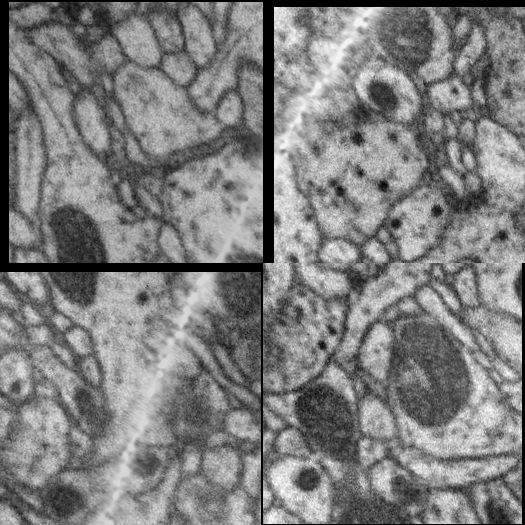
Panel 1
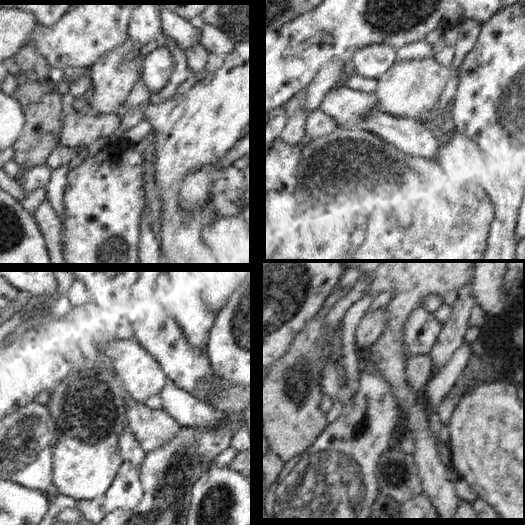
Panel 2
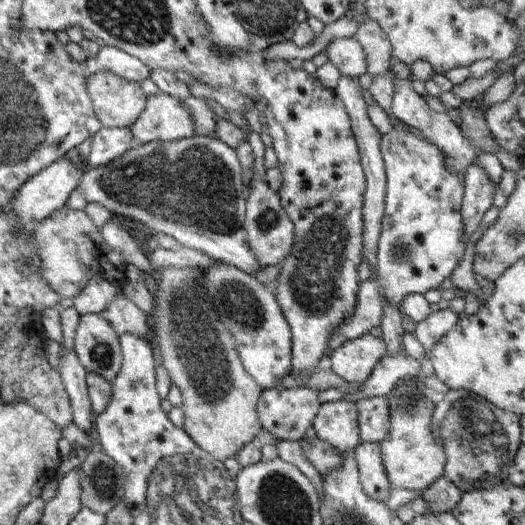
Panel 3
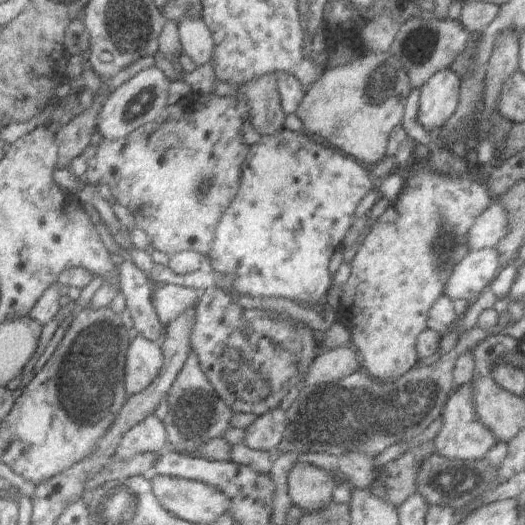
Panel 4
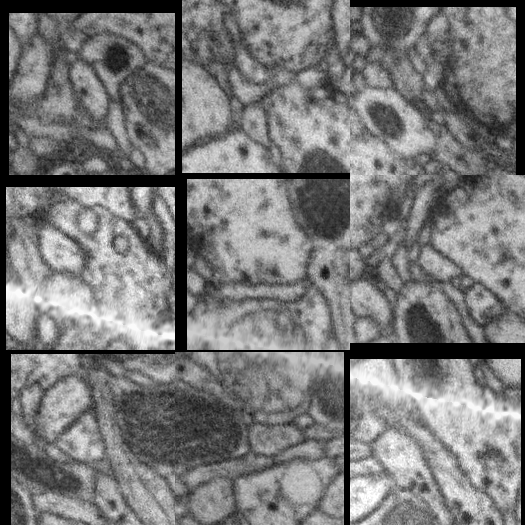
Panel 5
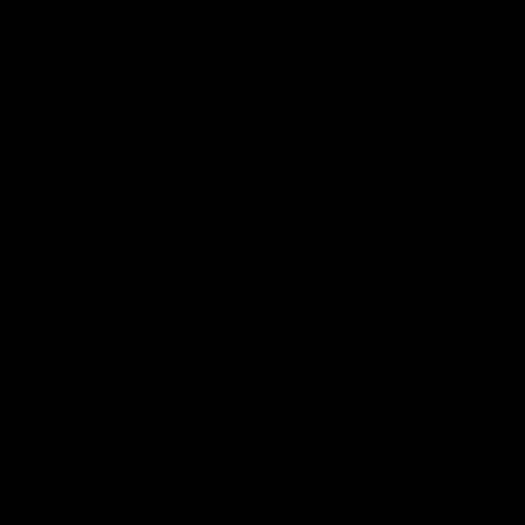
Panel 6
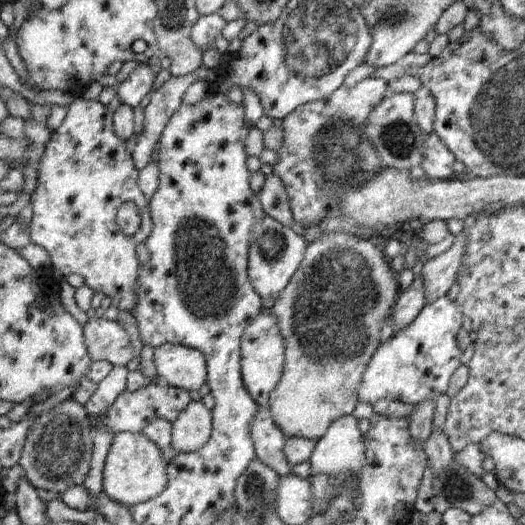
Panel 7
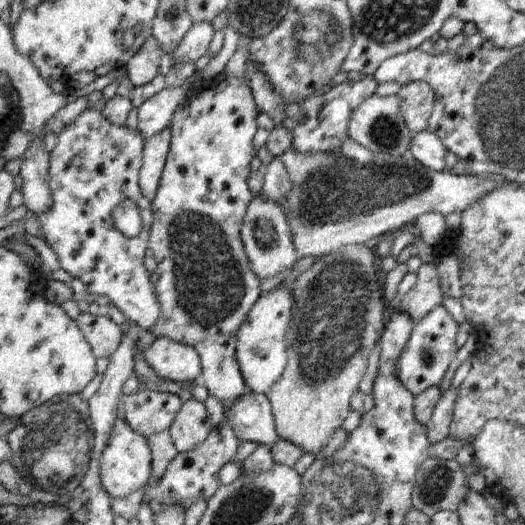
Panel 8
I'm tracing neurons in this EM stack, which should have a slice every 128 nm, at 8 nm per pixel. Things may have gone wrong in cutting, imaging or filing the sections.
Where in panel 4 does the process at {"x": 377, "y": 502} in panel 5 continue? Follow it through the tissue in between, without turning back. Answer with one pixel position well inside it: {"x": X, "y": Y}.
{"x": 197, "y": 503}

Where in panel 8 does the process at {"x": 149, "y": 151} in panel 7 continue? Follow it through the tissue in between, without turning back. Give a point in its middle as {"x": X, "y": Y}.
{"x": 154, "y": 115}

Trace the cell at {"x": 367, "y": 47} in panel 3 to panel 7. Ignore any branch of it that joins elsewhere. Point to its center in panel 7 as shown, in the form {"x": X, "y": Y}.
{"x": 132, "y": 91}

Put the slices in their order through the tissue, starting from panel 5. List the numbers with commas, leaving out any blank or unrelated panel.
5, 4, 1, 2, 3, 8, 7

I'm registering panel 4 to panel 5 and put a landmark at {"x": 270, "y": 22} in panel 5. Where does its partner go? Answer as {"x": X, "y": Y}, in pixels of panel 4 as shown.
{"x": 253, "y": 26}

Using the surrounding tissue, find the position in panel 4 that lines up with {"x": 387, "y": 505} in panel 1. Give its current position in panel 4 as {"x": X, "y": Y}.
{"x": 137, "y": 515}

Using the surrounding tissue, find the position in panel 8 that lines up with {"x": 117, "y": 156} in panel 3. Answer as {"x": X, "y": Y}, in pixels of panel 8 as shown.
{"x": 407, "y": 156}

